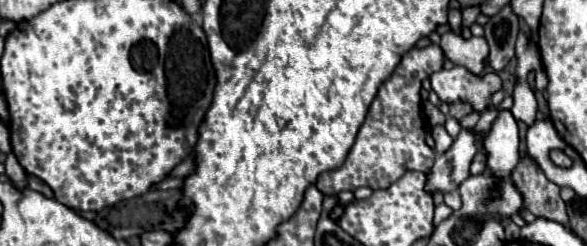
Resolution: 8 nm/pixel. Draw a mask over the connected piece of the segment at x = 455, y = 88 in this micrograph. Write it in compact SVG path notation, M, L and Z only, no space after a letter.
M453 67L453 69L441 69L435 71L431 77L431 87L439 95L441 101L453 103L457 99L473 103L475 111L485 111L489 105L491 93L501 89L501 79L497 73L487 73L487 75L473 75L463 67Z

